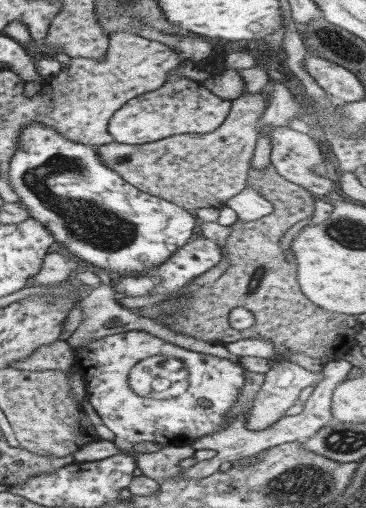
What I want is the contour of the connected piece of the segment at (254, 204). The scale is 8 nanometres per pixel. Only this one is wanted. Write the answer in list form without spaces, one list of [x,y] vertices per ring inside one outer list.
[[[244,187],[236,196],[228,198],[226,207],[233,210],[237,216],[235,223],[250,222],[272,212],[272,204],[266,201],[257,190]]]

